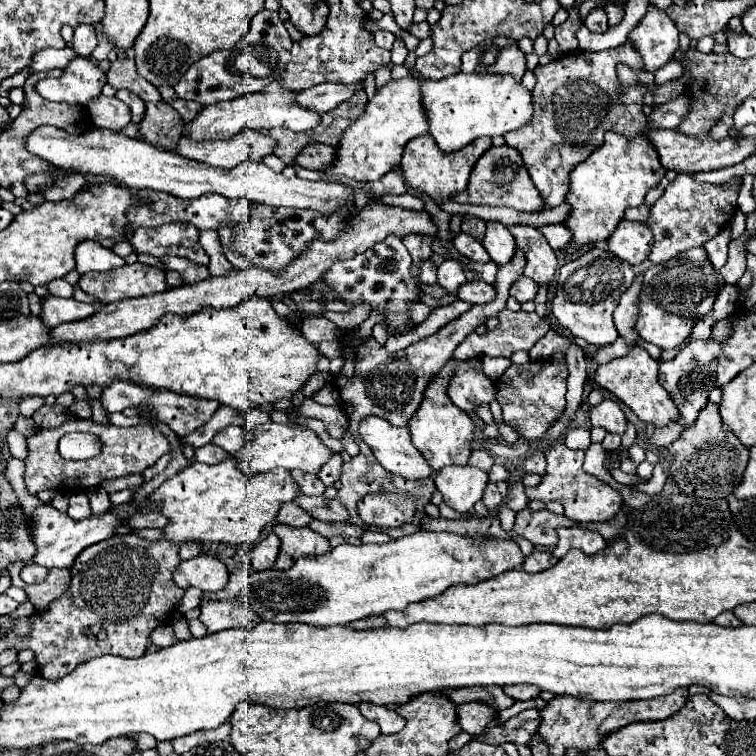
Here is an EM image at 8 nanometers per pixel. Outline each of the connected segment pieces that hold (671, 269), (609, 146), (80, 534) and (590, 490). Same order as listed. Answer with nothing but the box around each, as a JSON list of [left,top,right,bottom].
[[634,246,718,350],[562,122,666,254],[6,458,130,568],[526,440,622,522]]

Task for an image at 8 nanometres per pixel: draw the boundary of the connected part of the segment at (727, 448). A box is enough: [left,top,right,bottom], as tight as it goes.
[668,402,748,498]

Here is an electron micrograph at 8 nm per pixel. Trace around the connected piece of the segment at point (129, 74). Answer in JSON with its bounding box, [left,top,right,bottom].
[108,58,162,102]

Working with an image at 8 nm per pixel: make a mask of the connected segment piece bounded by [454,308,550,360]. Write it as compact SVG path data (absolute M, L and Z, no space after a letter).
M504 308L497 314L499 320L498 326L494 330L488 330L486 334L470 334L464 338L464 342L460 342L454 350L454 358L456 360L466 360L466 358L472 358L476 354L488 354L488 356L512 356L514 352L518 350L530 350L548 330L550 330L550 324L546 318L540 318L538 314L528 314L524 310L508 310Z

